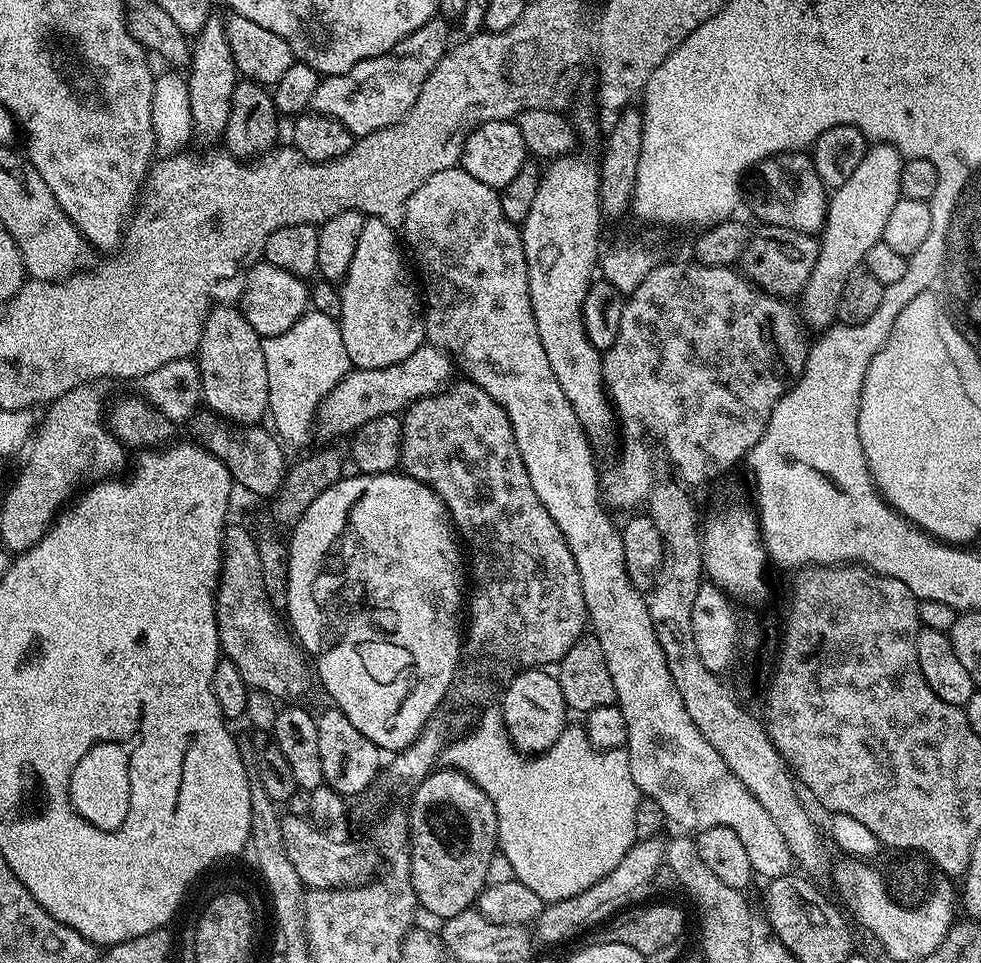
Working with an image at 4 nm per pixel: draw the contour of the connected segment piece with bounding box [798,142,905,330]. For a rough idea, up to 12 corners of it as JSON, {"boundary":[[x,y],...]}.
{"boundary":[[873,143],[831,193],[798,297],[809,329],[837,319],[846,278],[884,239],[905,157]]}

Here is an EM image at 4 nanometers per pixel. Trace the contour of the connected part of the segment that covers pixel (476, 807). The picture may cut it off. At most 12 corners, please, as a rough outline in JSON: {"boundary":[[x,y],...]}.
{"boundary":[[437,767],[406,808],[416,902],[471,909],[498,856],[494,802]]}

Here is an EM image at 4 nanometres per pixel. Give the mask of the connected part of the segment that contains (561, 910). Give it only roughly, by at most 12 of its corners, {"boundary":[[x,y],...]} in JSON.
{"boundary":[[660,836],[637,839],[582,894],[545,903],[544,944],[583,937],[665,867]]}

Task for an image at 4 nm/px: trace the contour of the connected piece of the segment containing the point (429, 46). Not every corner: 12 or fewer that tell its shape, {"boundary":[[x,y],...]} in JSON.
{"boundary":[[434,18],[323,77],[311,111],[356,138],[394,126],[448,51]]}

